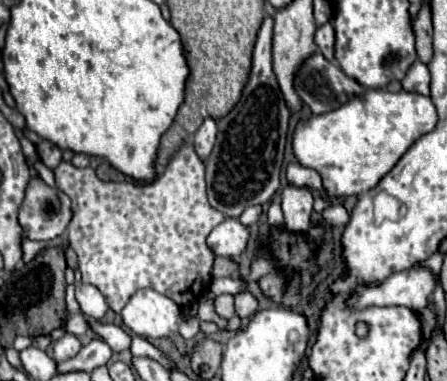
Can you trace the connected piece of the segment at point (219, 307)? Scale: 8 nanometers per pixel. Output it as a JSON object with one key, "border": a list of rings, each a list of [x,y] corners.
{"border":[[[227,294],[227,304],[215,304],[215,312],[221,316],[221,318],[233,318],[235,316],[235,306],[233,306],[233,296]]]}

